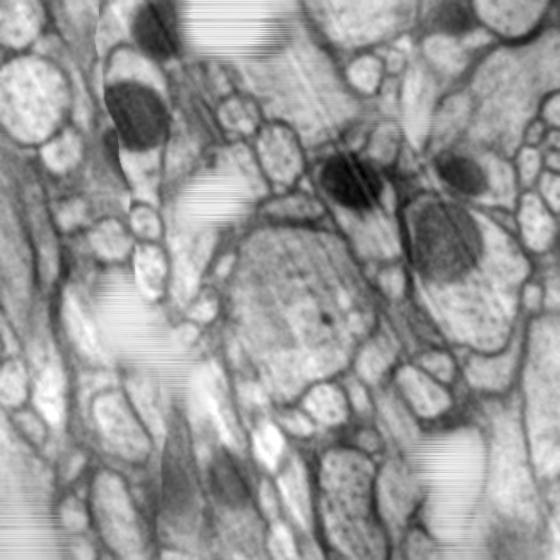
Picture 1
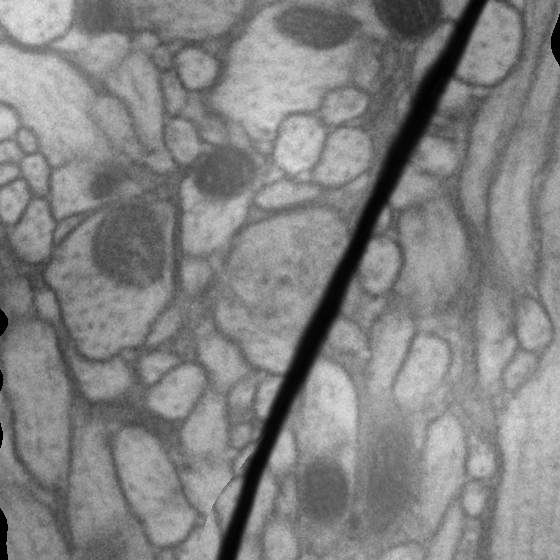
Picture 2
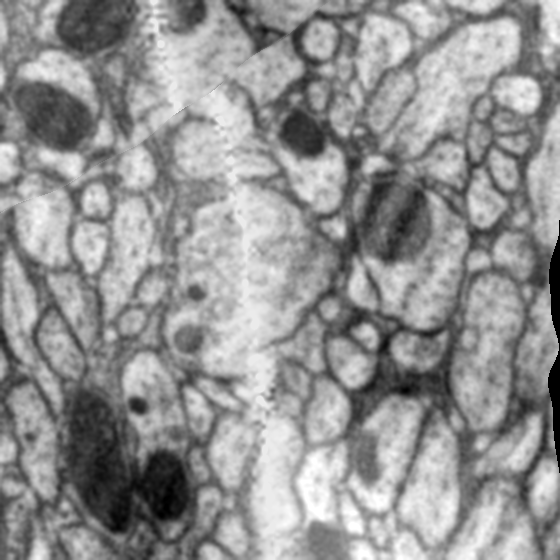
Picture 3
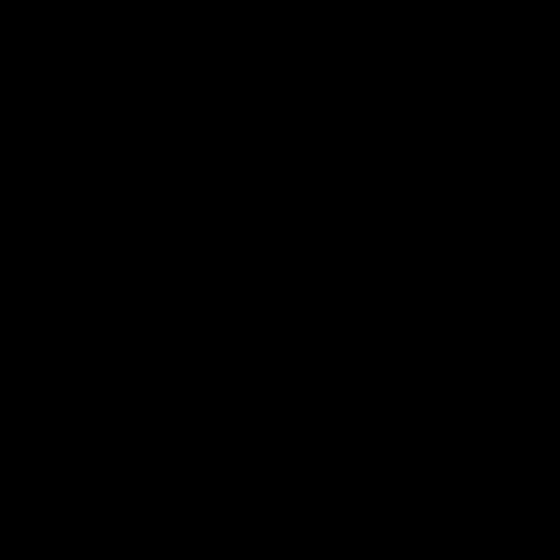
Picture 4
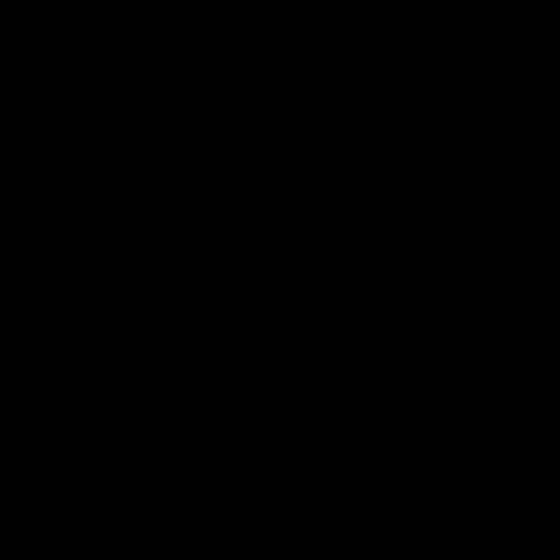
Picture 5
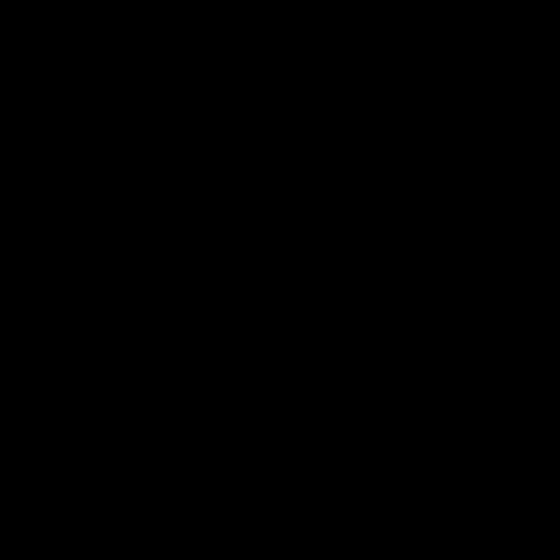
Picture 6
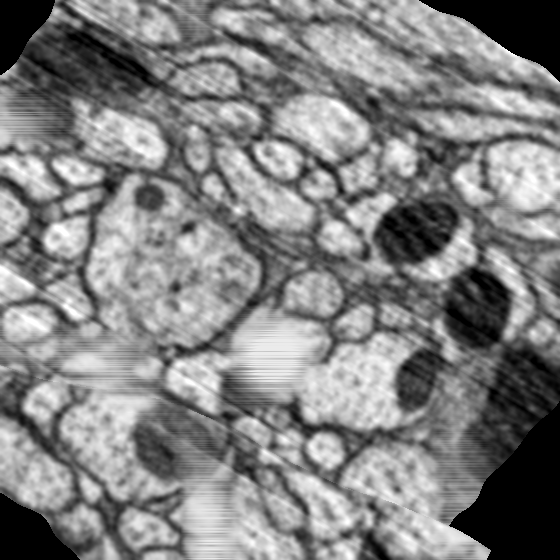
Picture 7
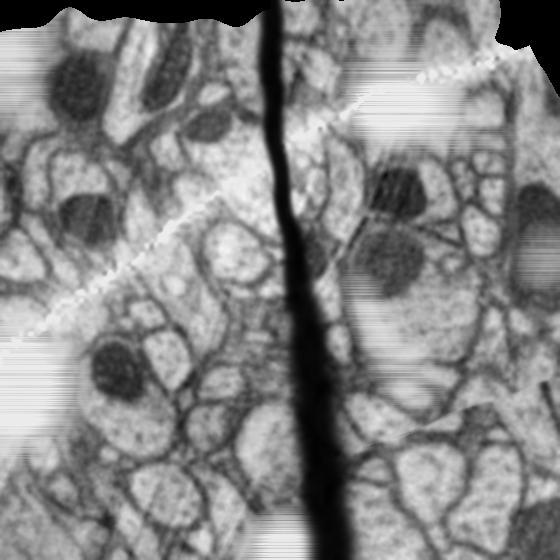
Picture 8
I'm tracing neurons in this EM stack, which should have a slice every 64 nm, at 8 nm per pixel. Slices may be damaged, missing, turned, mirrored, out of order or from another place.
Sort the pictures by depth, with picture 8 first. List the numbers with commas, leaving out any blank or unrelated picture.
8, 1, 2, 7, 3

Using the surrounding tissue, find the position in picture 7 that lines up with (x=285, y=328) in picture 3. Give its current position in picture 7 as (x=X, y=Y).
(x=89, y=282)

